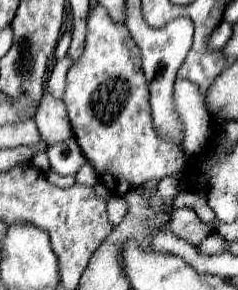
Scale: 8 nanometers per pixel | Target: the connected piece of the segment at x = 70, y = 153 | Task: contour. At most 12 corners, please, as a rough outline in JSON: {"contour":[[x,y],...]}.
{"contour":[[75,138],[51,146],[51,170],[75,176],[85,162]]}

